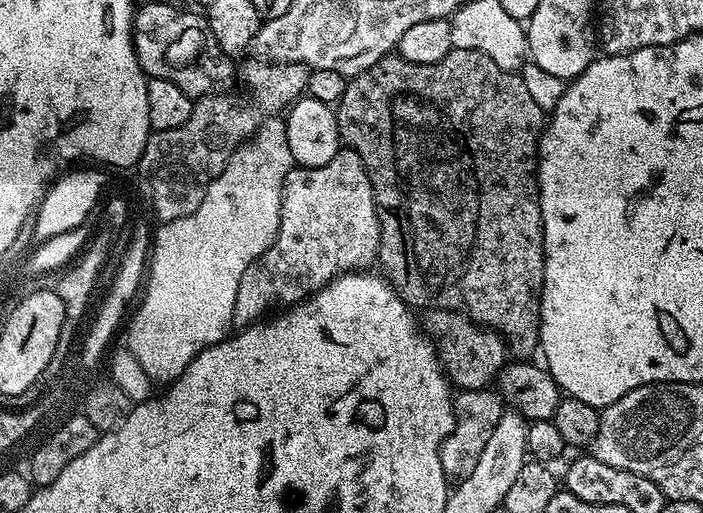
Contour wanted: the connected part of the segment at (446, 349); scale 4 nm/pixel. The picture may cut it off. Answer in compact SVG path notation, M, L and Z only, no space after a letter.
M431 309L423 315L422 326L429 337L436 339L441 364L449 381L461 391L489 387L507 365L507 344L501 336L484 325L474 323L460 312Z

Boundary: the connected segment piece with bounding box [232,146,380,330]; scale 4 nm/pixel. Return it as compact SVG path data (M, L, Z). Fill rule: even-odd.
M344 146L324 166L293 167L286 174L280 207L280 229L276 240L268 247L266 254L259 256L246 270L246 274L242 274L242 282L238 282L238 298L234 298L232 323L237 329L243 330L277 310L301 304L345 272L371 269L371 264L377 263L379 255L380 223L376 213L376 199L372 193L372 179L368 177L360 155Z

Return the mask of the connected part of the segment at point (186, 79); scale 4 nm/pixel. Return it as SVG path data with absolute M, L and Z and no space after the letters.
M141 3L134 17L134 39L141 72L154 80L174 82L193 102L201 96L224 94L231 89L228 87L232 84L233 57L218 46L201 13L176 12L172 4Z

